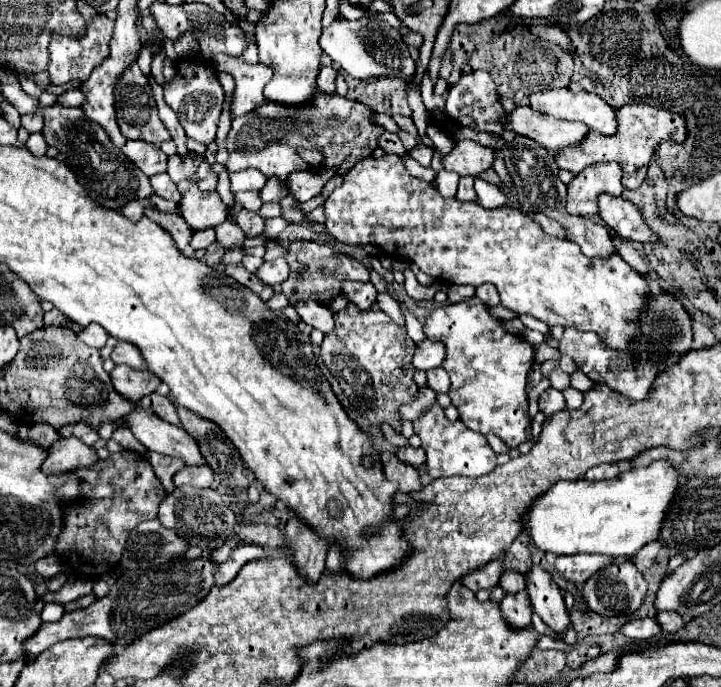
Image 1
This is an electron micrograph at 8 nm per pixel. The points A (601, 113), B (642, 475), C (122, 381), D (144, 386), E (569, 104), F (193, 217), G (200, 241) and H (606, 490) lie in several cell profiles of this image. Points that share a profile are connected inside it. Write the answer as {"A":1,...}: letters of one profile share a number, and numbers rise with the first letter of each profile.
{"A":1,"B":2,"C":3,"D":3,"E":1,"F":4,"G":5,"H":2}

